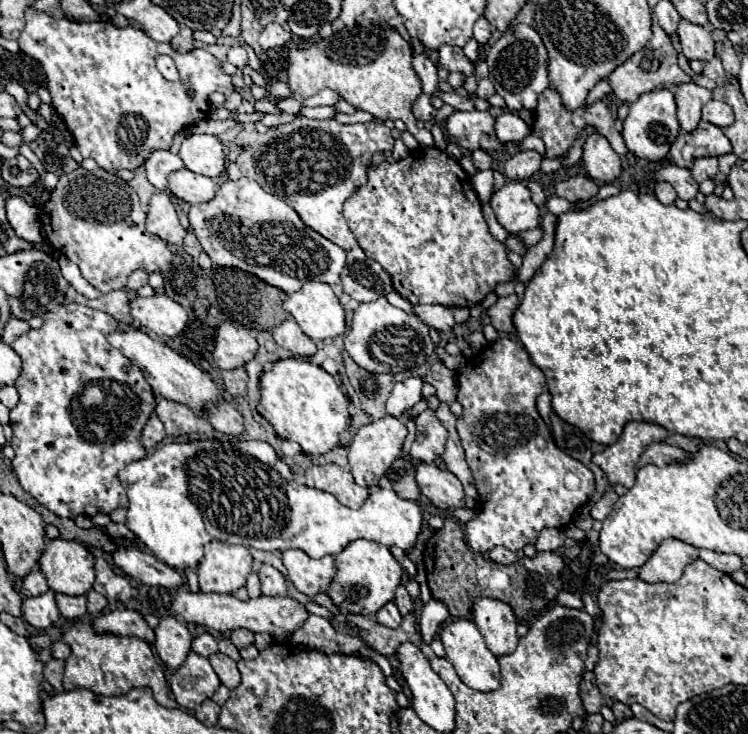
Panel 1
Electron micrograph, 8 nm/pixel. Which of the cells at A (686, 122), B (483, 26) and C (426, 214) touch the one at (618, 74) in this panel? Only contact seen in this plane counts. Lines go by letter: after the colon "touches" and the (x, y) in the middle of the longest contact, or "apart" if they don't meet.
A: touches (682, 82)
B: apart
C: apart

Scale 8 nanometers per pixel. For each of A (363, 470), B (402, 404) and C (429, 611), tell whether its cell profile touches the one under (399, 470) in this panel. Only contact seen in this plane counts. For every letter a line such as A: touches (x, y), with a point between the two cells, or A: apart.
A: touches (386, 470)
B: apart
C: apart

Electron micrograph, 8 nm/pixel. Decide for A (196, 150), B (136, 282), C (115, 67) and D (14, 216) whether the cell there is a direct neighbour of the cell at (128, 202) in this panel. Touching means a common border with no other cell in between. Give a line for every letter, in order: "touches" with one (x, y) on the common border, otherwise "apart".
A: apart
B: touches (131, 274)
C: touches (104, 168)
D: touches (42, 225)

